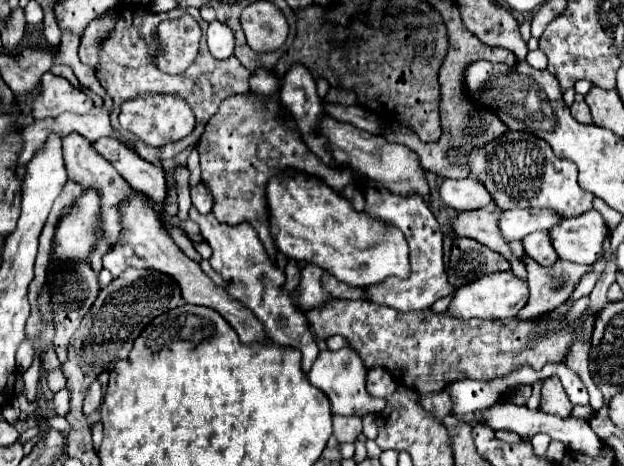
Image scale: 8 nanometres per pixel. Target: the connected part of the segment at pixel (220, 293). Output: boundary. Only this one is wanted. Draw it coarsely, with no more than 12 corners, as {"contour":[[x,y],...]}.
{"contour":[[147,201],[123,205],[123,241],[103,257],[165,273],[185,303],[215,309],[243,343],[263,325],[183,255]]}

